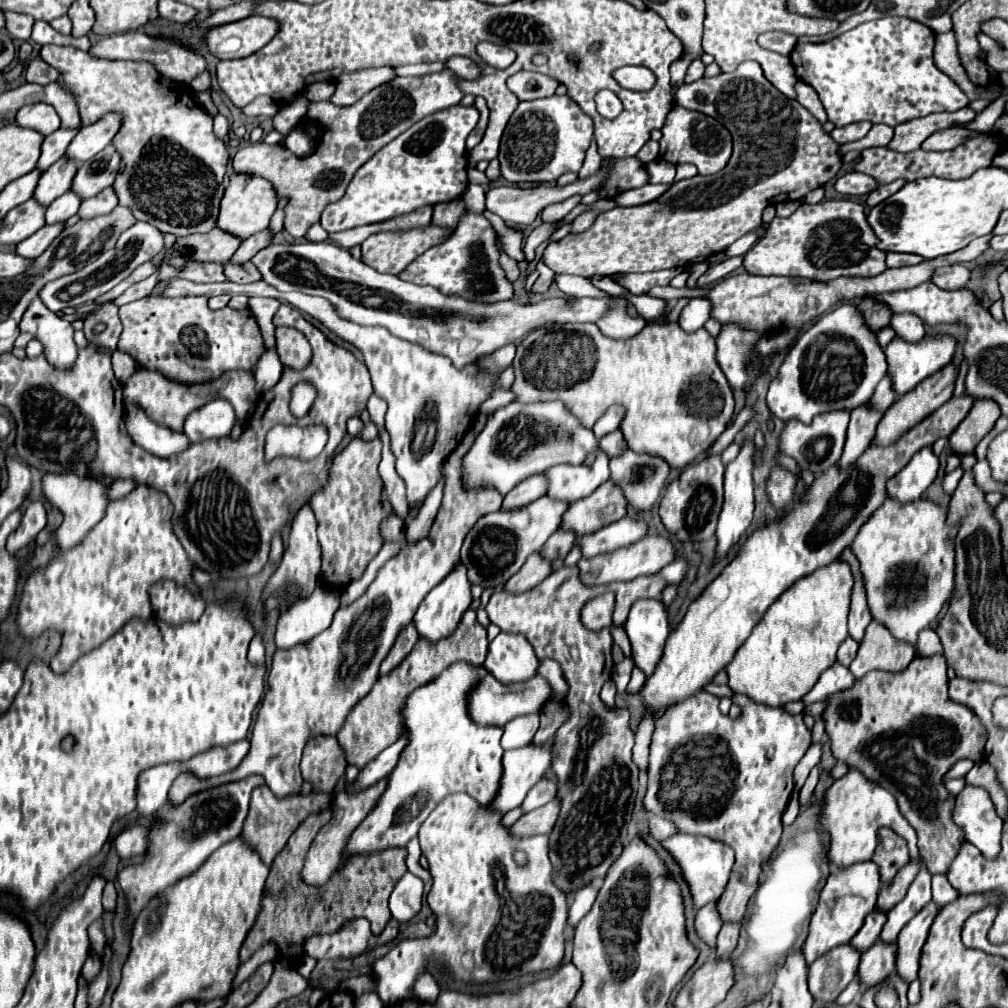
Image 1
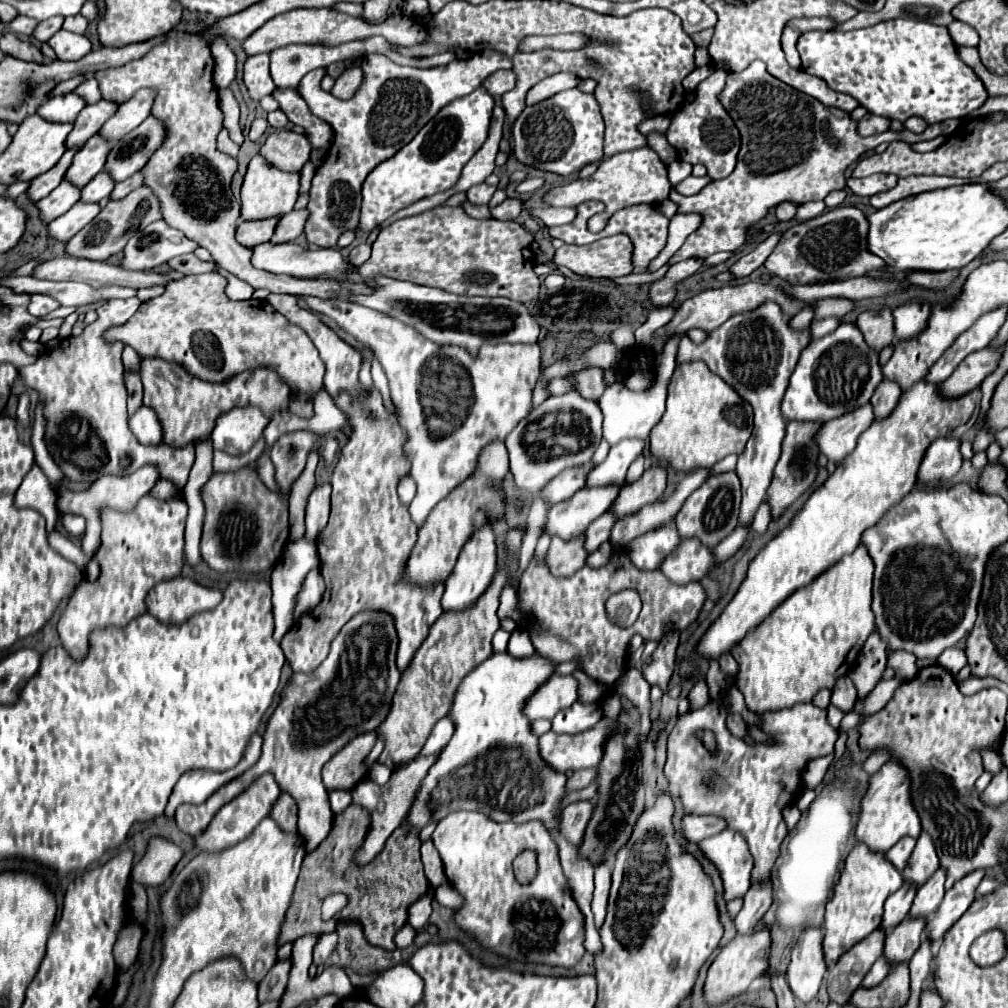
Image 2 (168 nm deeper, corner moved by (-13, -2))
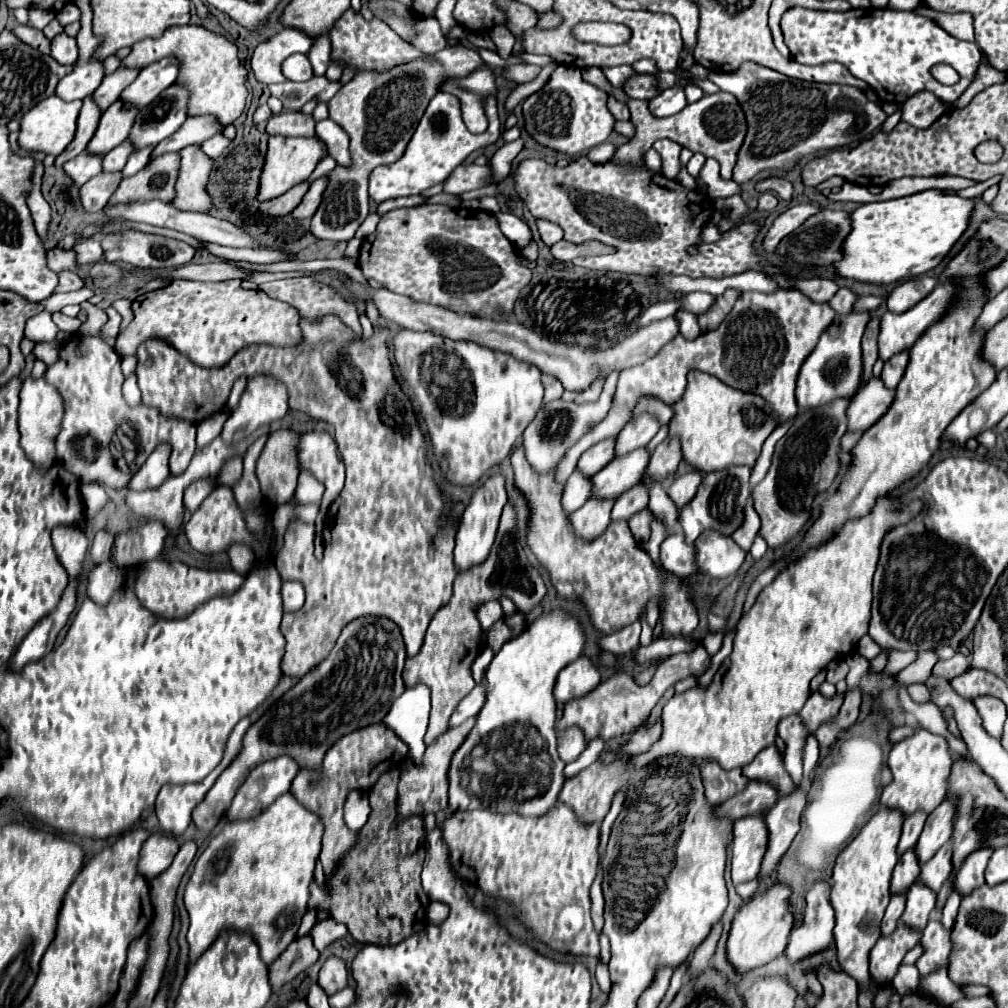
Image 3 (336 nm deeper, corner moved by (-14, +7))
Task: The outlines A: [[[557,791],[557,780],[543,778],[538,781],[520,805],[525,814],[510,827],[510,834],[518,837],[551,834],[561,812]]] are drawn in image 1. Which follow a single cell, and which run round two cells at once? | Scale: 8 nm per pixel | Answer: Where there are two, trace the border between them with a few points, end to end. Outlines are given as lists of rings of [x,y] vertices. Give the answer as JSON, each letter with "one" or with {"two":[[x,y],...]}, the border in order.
{"A":{"two":[[555,798],[552,798],[540,807],[525,812]]}}

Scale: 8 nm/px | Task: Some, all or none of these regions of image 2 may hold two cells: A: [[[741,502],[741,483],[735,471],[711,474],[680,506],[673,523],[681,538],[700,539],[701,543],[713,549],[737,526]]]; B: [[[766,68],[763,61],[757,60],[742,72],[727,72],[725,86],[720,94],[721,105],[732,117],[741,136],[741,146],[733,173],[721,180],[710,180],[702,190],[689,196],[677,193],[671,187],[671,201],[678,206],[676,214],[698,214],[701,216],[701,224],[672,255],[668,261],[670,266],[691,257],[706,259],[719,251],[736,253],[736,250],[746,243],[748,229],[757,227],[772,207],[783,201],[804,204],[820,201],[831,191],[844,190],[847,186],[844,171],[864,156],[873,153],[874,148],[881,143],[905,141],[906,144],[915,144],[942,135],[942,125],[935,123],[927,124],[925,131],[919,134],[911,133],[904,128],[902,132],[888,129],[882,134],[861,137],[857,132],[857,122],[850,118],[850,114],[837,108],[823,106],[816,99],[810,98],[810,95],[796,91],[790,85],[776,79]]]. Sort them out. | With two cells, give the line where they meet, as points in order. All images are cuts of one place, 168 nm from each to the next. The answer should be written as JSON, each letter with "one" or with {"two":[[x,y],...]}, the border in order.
{"A":"one","B":"one"}

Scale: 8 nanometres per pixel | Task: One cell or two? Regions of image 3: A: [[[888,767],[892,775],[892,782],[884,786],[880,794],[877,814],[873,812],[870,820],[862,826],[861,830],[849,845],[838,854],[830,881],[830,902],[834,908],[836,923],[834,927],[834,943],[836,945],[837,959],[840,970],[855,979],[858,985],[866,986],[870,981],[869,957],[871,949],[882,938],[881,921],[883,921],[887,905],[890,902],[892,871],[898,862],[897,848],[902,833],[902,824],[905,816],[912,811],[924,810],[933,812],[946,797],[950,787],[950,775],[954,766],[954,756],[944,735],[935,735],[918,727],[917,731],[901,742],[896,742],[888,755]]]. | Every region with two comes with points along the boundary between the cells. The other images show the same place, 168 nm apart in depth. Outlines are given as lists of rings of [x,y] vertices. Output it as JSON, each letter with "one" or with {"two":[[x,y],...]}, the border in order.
{"A":{"two":[[879,807],[898,808],[905,815]]}}

